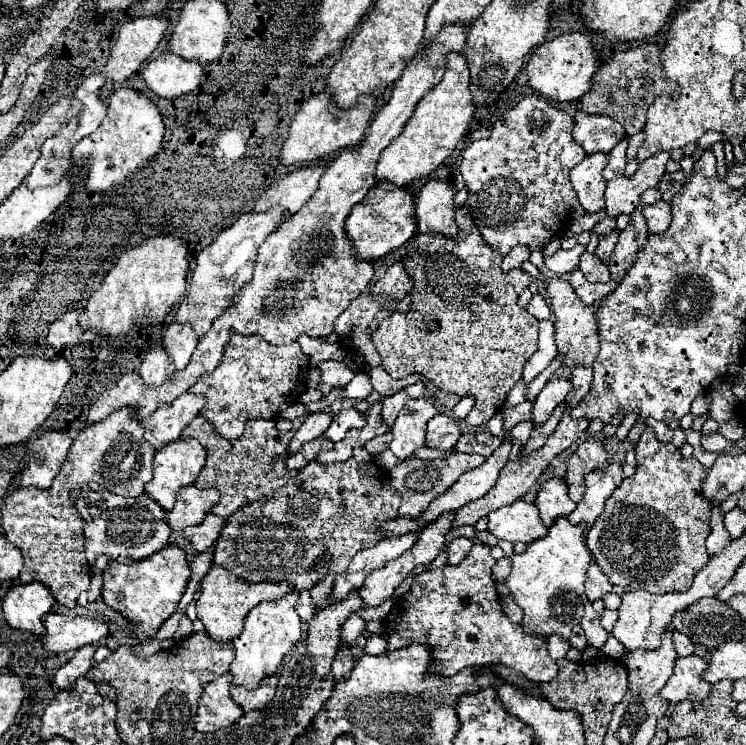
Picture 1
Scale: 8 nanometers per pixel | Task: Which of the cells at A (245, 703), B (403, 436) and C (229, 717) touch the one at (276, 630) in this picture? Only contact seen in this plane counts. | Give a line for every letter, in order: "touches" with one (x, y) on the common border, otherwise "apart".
A: touches (247, 688)
B: apart
C: touches (232, 676)

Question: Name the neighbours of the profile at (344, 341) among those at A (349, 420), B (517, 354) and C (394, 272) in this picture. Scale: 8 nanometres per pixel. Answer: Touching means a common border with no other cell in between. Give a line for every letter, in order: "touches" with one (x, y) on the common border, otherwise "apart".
A: apart
B: touches (411, 306)
C: touches (390, 294)

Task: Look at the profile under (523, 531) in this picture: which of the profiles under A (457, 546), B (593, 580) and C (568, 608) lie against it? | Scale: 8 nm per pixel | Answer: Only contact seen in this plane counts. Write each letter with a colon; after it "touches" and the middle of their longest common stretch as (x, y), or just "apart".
A: apart
B: apart
C: touches (540, 537)

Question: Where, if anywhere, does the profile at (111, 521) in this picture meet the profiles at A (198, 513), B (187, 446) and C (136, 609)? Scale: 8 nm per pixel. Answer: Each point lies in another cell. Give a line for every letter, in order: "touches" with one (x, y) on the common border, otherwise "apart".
A: touches (165, 521)
B: touches (155, 500)
C: touches (138, 559)

